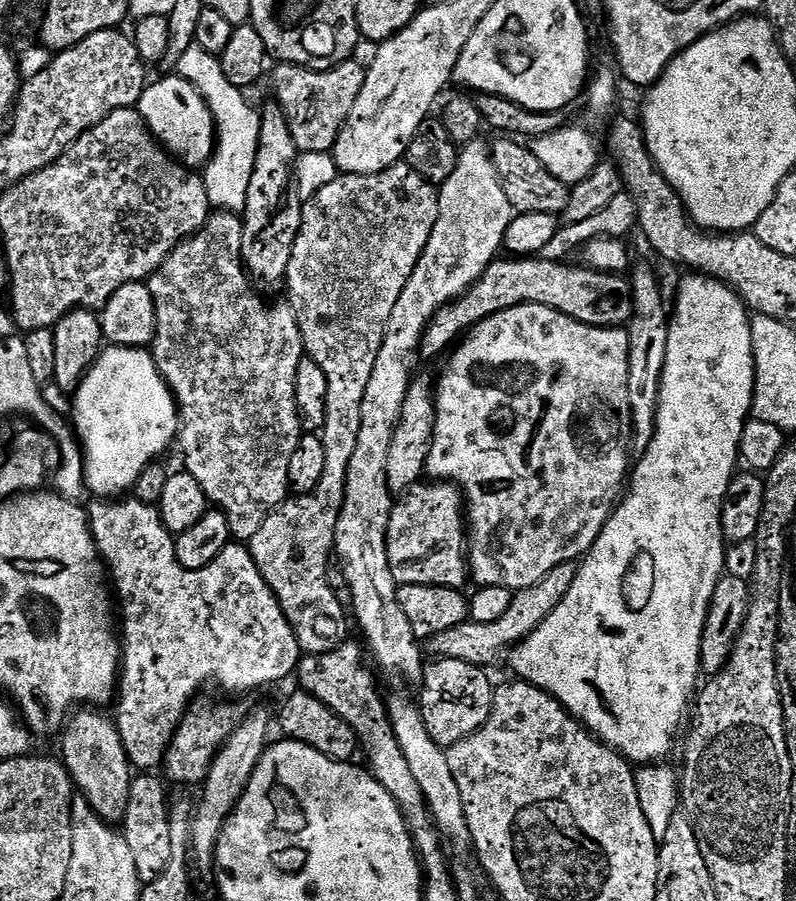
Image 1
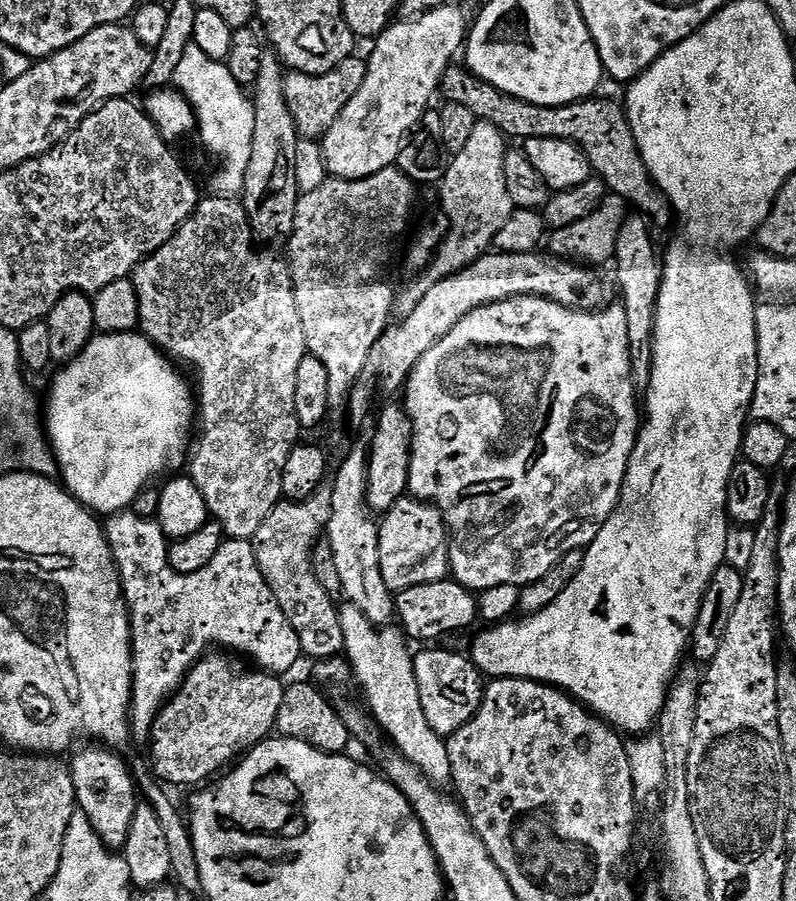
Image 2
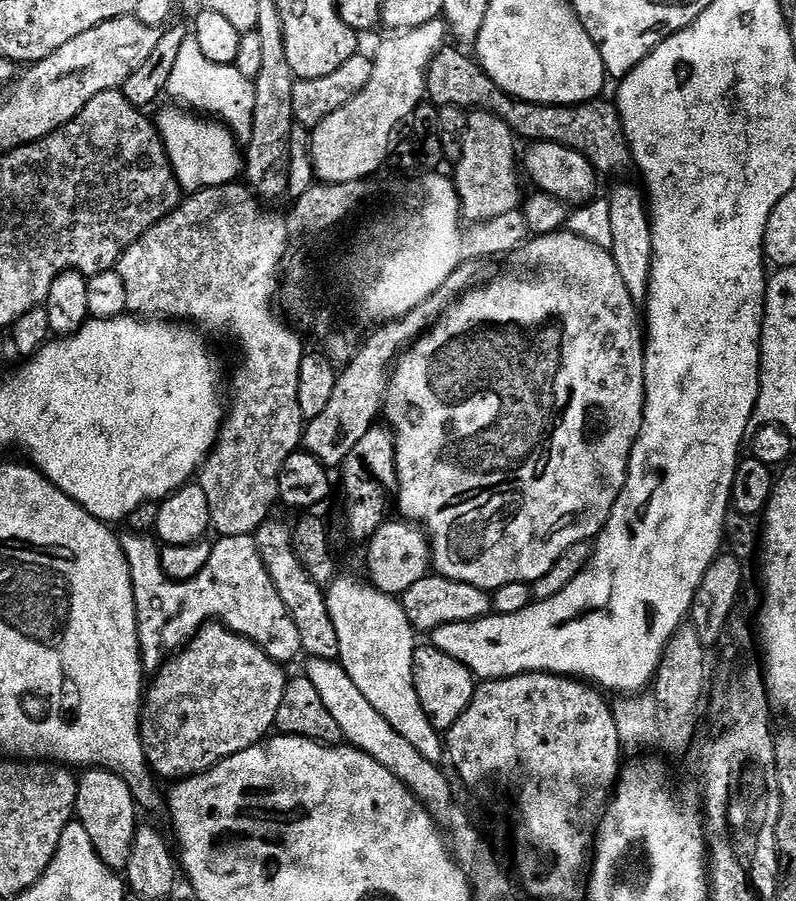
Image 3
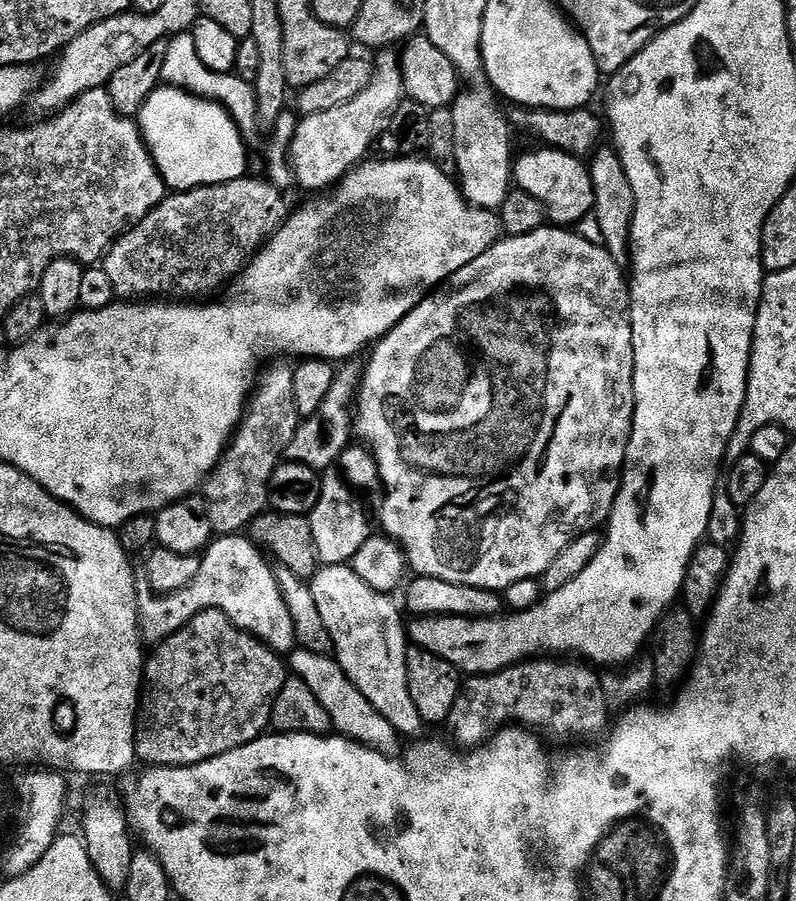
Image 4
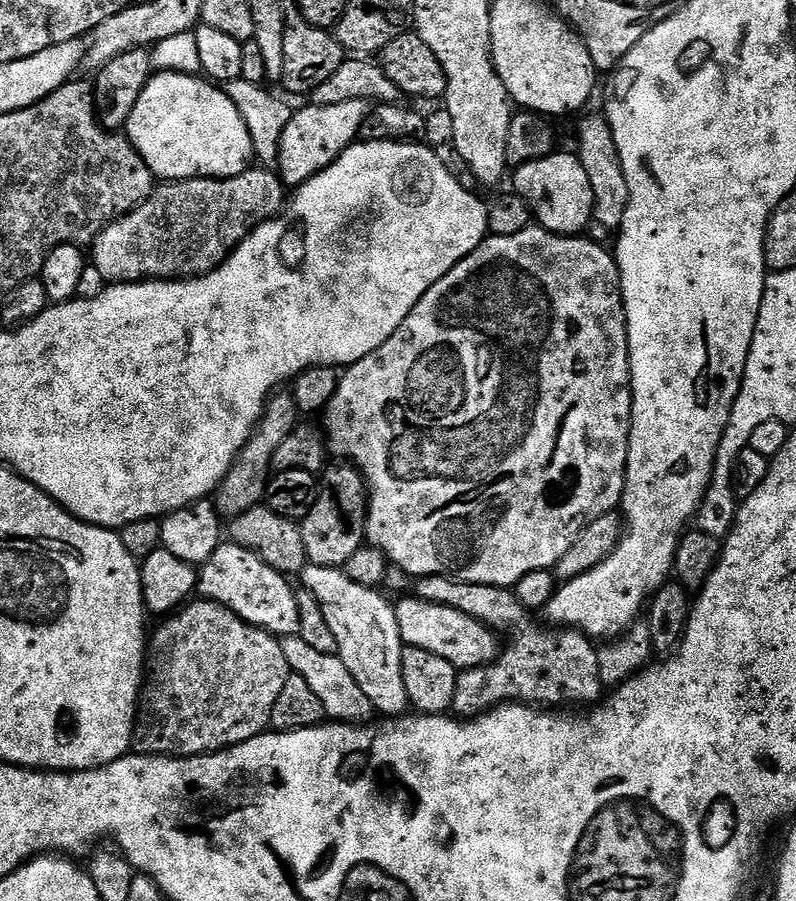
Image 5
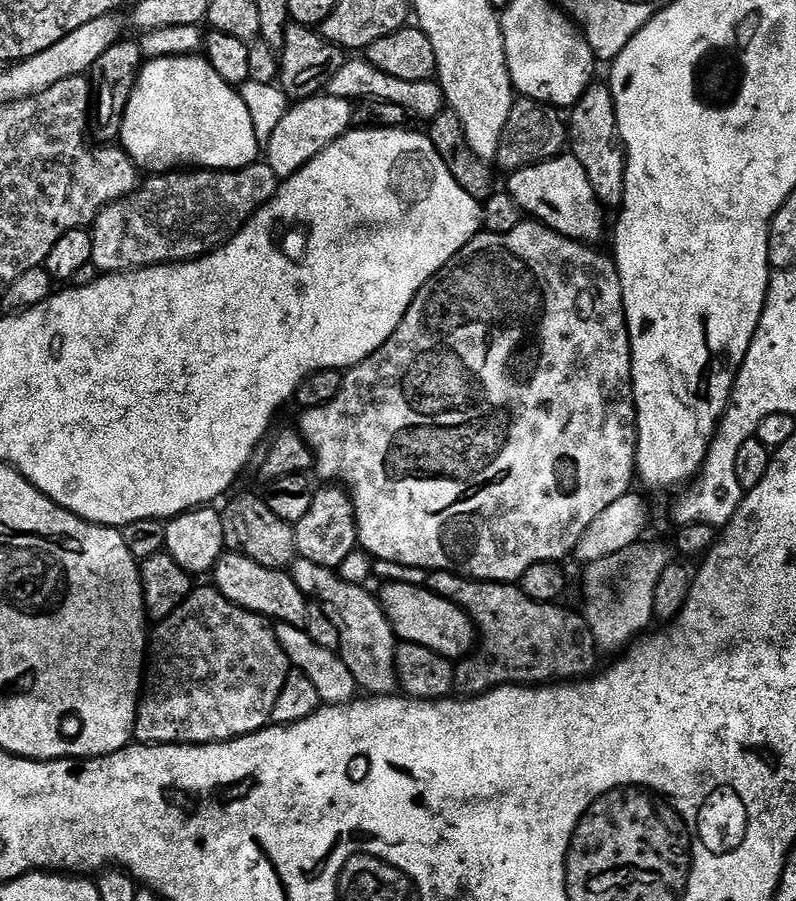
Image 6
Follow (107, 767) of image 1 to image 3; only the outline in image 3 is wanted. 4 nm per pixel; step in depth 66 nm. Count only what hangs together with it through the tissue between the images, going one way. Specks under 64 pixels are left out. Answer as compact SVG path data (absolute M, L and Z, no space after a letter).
M90 768L79 777L75 819L86 826L86 834L90 834L90 842L94 842L98 858L102 858L102 862L118 874L123 873L130 862L130 850L134 846L134 834L138 827L136 815L138 809L132 788L118 772L110 772L106 768Z

